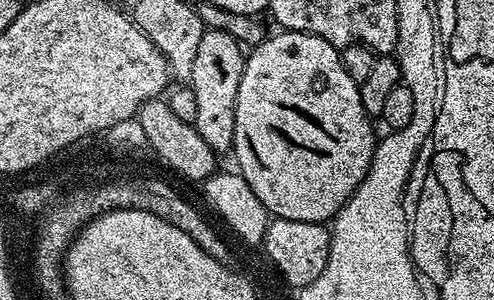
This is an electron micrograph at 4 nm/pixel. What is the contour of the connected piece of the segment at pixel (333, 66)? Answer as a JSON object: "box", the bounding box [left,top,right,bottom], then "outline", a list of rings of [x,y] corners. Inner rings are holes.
{"box":[232,31,378,224],"outline":[[[277,31],[277,36],[269,35],[264,41],[255,45],[247,53],[244,69],[242,70],[242,82],[238,82],[238,98],[234,110],[234,138],[232,148],[236,152],[235,167],[241,176],[244,176],[250,188],[261,200],[262,206],[267,208],[273,217],[281,220],[293,220],[294,222],[314,222],[324,224],[331,221],[341,206],[351,198],[354,190],[366,178],[368,167],[372,161],[372,155],[378,143],[378,132],[372,129],[373,117],[362,106],[360,97],[360,85],[346,74],[346,66],[342,66],[340,49],[335,48],[330,42],[326,42],[317,36],[311,36],[309,32]]]}

